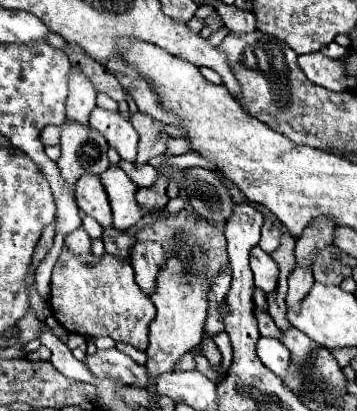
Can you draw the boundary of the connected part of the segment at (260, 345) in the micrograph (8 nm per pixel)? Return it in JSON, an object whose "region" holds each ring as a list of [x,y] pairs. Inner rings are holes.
{"region":[[[260,337],[256,343],[256,353],[270,371],[274,371],[278,377],[284,375],[290,361],[290,351],[278,339]]]}

